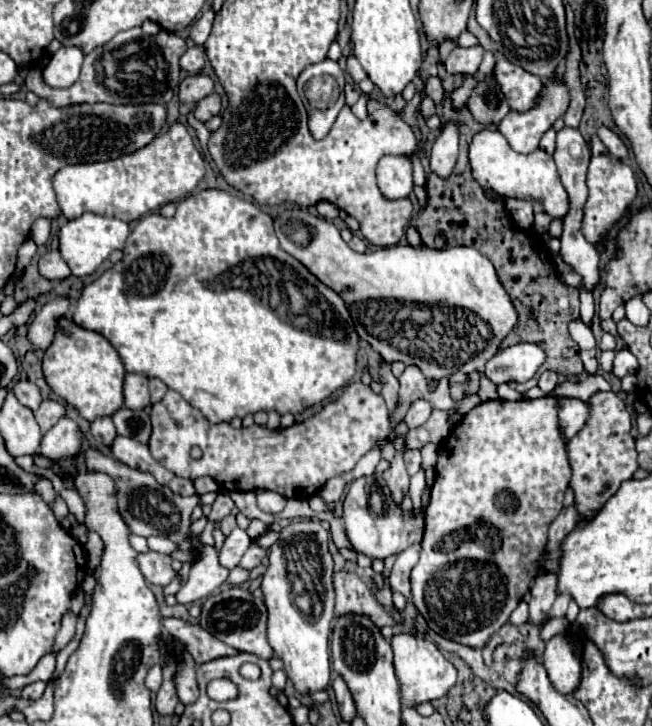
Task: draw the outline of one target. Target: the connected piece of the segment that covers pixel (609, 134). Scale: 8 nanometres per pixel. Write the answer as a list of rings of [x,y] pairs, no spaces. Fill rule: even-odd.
[[[601,126],[601,128],[597,130],[597,136],[599,136],[599,140],[607,146],[607,150],[609,150],[611,156],[617,156],[617,158],[623,160],[623,162],[627,160],[627,146],[623,144],[623,140],[621,140],[613,130]]]

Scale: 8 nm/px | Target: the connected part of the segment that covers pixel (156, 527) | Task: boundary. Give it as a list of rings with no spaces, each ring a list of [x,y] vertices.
[[[87,448],[87,466],[91,470],[99,470],[109,474],[115,484],[117,484],[117,498],[119,498],[119,512],[125,518],[131,534],[137,536],[163,536],[163,538],[171,538],[173,534],[189,534],[191,530],[191,510],[195,508],[195,504],[199,502],[199,496],[189,496],[183,498],[175,492],[171,492],[167,486],[161,486],[151,474],[129,468],[121,462],[117,462],[115,458],[103,456],[101,452]]]

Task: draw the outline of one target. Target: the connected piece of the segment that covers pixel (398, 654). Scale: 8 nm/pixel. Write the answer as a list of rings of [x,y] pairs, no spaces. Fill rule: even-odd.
[[[401,632],[391,638],[391,646],[393,646],[393,654],[395,654],[393,664],[395,664],[395,674],[397,674],[397,680],[401,686],[401,704],[403,706],[415,708],[417,704],[439,700],[457,684],[457,668],[441,654],[437,644],[433,644],[431,640],[417,636],[417,634]]]

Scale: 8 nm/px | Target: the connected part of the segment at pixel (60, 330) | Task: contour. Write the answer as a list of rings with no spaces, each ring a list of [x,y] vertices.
[[[63,318],[57,324],[55,340],[45,350],[43,374],[51,390],[89,422],[101,416],[113,416],[123,406],[125,366],[117,350],[101,334],[73,324],[71,318]]]

